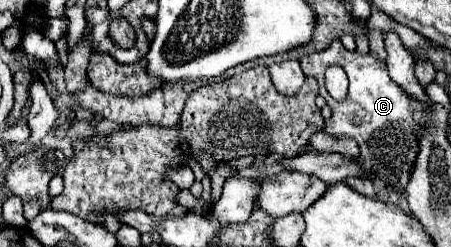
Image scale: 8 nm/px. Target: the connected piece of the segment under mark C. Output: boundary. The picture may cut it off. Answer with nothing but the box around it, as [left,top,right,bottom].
[301,41,431,193]

